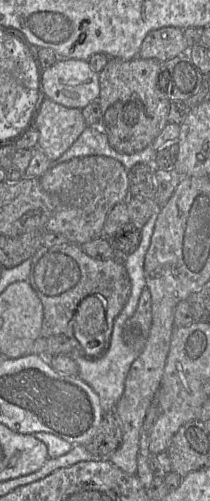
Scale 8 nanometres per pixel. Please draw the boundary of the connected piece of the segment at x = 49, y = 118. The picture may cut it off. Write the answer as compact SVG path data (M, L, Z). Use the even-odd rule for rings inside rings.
M47 97L35 119L38 148L49 160L57 160L86 128L82 110L58 104Z

